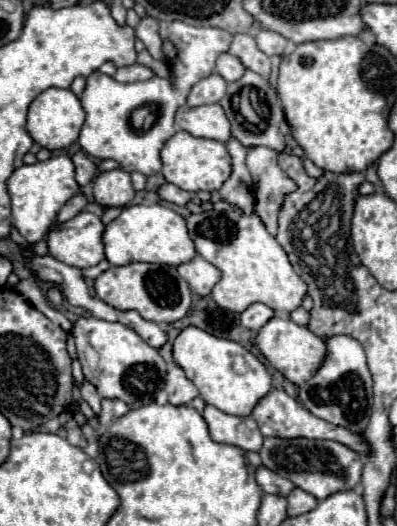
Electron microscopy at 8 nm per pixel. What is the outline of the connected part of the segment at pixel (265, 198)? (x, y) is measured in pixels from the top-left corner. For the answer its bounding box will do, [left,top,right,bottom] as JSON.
[246,146,296,236]

